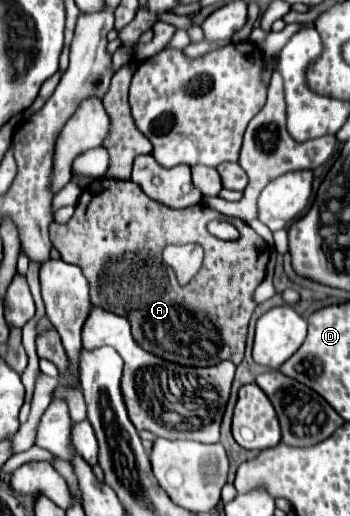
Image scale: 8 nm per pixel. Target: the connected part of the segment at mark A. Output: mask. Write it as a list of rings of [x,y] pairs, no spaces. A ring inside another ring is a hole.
[[[100,179],[94,181],[86,191],[82,191],[76,211],[66,225],[50,225],[50,241],[60,251],[60,257],[64,261],[82,269],[84,277],[90,283],[90,303],[128,319],[134,341],[142,349],[158,355],[160,359],[186,367],[210,367],[226,359],[238,365],[244,359],[248,321],[256,307],[256,303],[252,301],[252,293],[264,279],[270,251],[262,237],[258,237],[256,243],[256,231],[240,219],[224,219],[238,229],[240,237],[236,241],[222,241],[214,237],[206,229],[206,225],[208,221],[220,217],[222,215],[218,215],[218,211],[202,203],[186,209],[166,207],[164,203],[150,199],[134,181]],[[186,243],[202,245],[206,259],[198,275],[190,283],[180,285],[174,271],[164,265],[162,249],[166,245]]]

